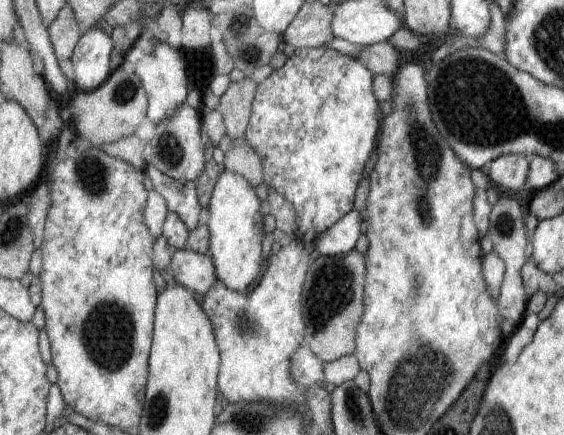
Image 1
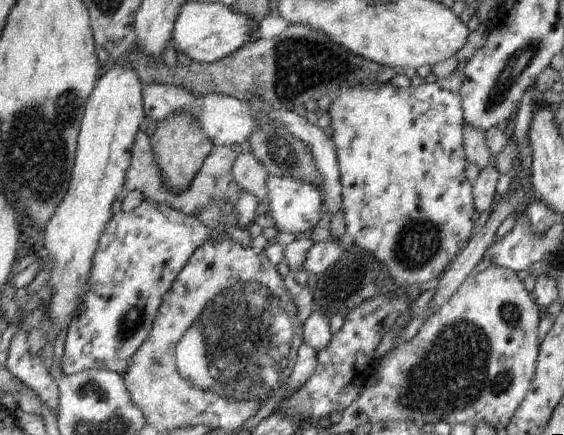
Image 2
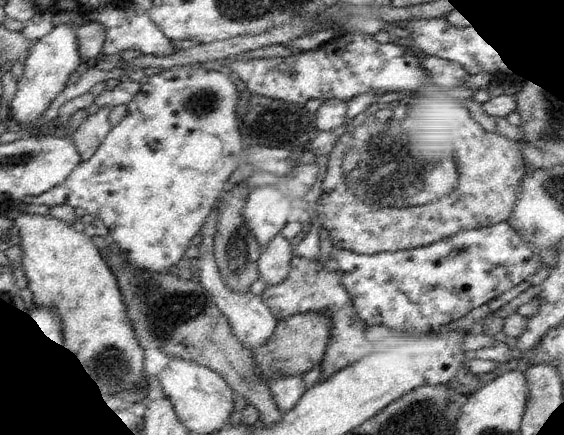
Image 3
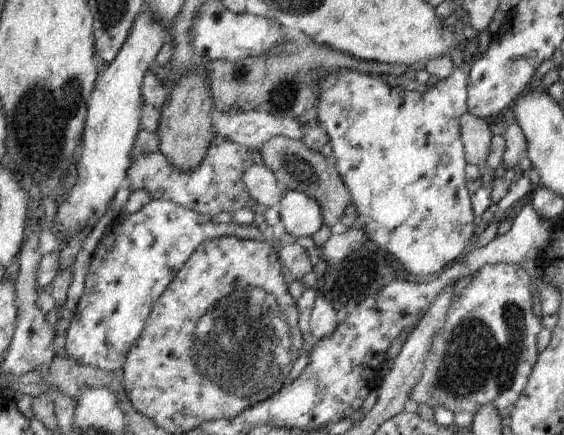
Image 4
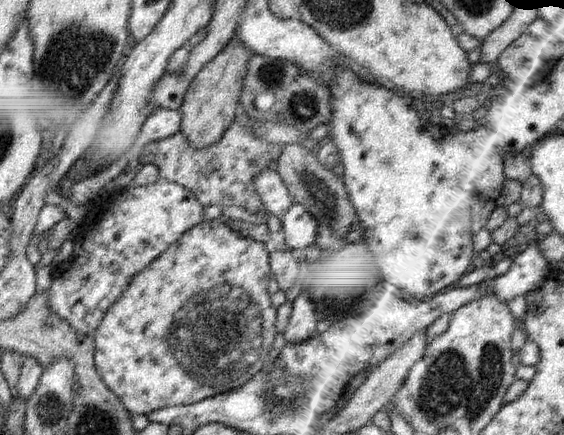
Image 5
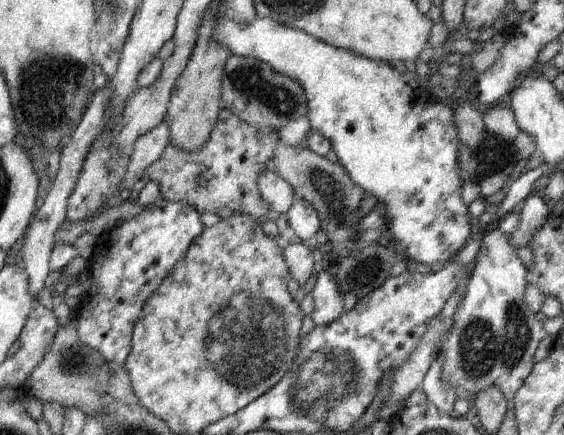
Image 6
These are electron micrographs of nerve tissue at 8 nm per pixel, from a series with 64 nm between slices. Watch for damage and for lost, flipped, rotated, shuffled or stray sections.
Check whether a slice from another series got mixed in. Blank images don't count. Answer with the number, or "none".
1

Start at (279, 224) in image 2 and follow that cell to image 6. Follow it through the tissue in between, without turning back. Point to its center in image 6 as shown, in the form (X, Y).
(303, 220)

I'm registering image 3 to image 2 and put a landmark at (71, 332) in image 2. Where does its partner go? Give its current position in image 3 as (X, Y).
(513, 284)

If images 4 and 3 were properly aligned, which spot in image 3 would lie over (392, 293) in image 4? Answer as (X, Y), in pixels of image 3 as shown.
(257, 86)

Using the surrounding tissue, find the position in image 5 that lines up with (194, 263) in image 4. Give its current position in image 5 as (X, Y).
(184, 249)

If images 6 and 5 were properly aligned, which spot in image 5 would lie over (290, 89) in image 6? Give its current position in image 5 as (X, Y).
(313, 98)

